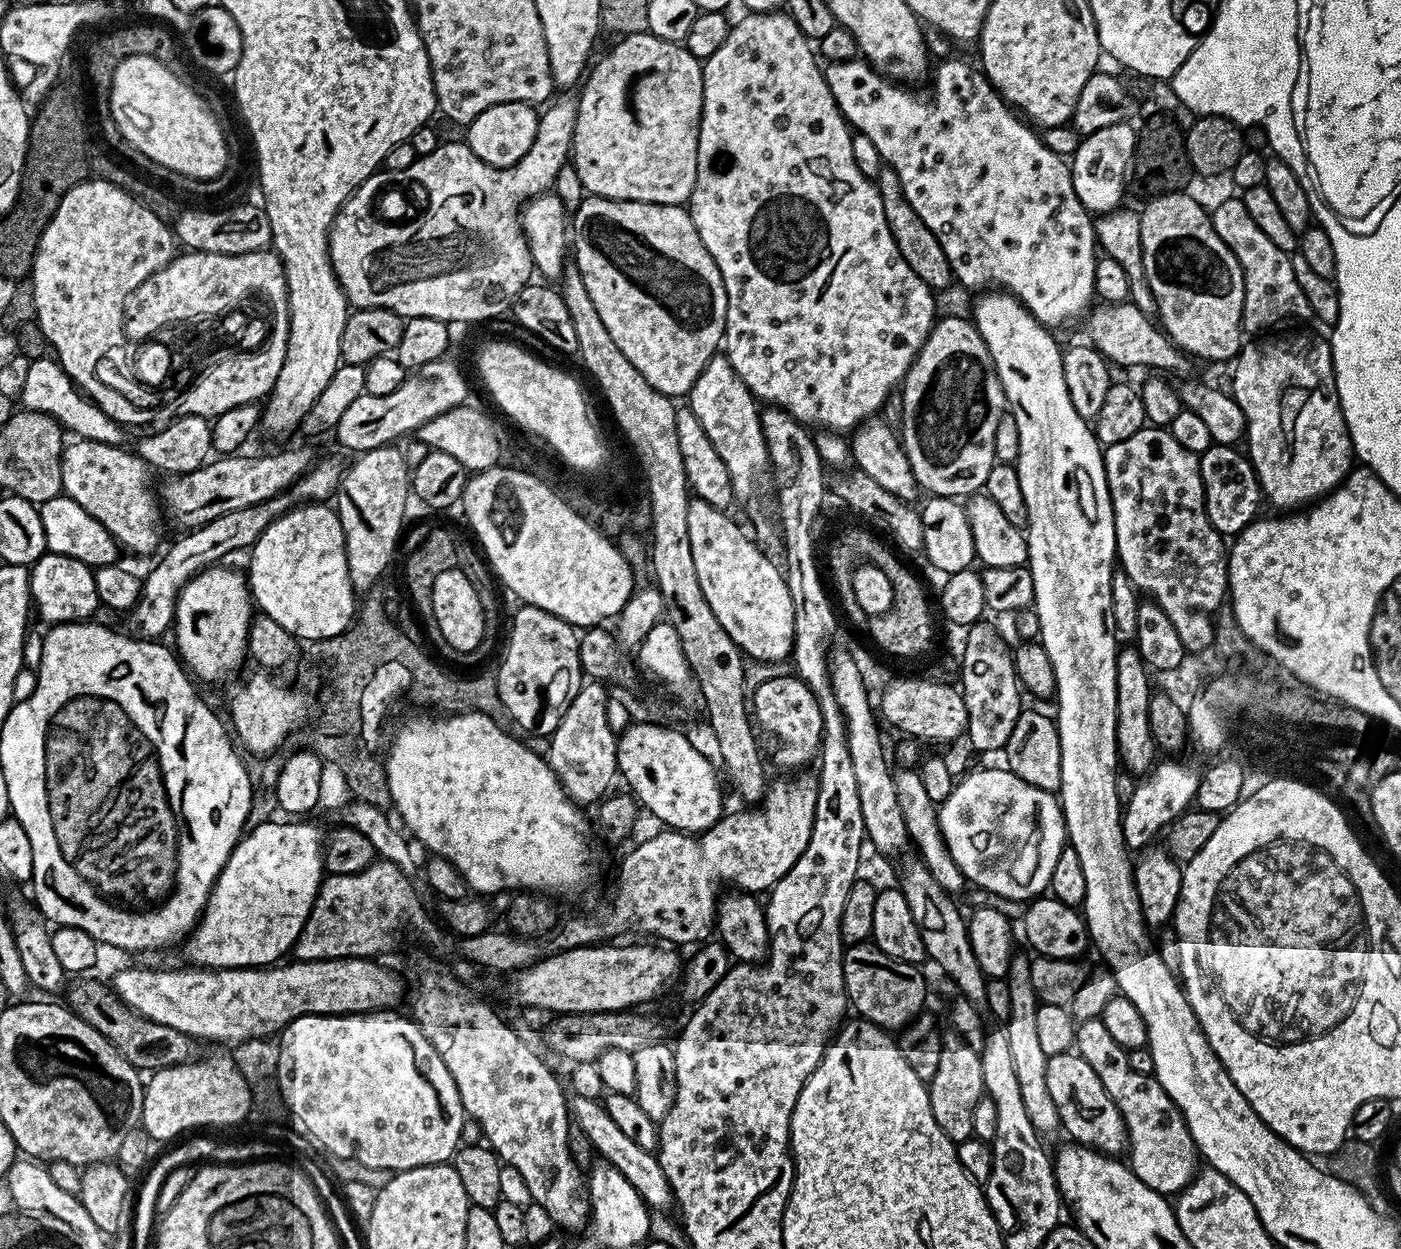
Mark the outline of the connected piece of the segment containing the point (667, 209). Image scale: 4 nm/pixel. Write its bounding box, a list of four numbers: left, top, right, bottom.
[570,195,728,397]

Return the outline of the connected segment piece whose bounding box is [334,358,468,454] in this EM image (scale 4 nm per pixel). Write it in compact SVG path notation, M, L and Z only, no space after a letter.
M452 358L426 362L426 366L419 368L418 374L409 375L402 386L398 386L398 390L393 390L391 394L361 394L354 398L353 404L342 413L342 418L338 418L334 437L352 454L383 448L407 432L419 433L420 427L430 422L430 418L438 418L438 414L446 414L446 410L461 407L467 401L464 400L467 396L468 384Z

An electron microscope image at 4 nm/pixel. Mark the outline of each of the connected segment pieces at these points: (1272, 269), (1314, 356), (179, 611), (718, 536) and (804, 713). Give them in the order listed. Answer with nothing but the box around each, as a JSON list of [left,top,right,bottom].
[[1211,199,1312,334],[1230,332,1354,510],[174,566,254,681],[688,499,795,661],[750,675,822,770]]

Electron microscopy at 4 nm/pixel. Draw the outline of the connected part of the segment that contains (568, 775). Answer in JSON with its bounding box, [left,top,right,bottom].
[546,682,617,806]

